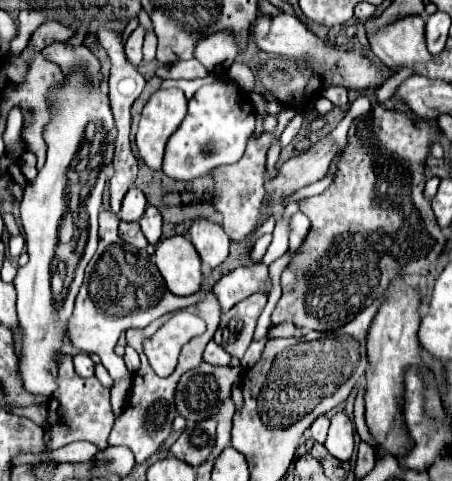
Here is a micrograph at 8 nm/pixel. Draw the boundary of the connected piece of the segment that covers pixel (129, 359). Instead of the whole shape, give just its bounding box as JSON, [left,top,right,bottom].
[124,347,140,373]

